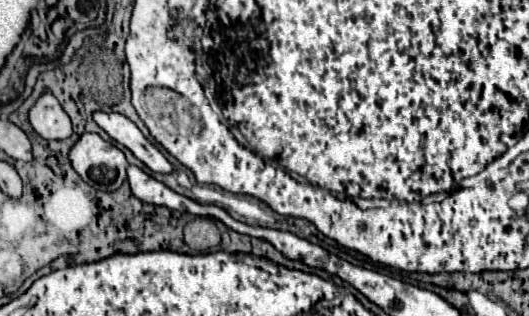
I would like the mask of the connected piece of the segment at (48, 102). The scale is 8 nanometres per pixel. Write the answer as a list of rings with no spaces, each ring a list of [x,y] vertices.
[[[51,92],[39,96],[29,110],[29,124],[45,140],[63,140],[71,136],[71,120]]]

